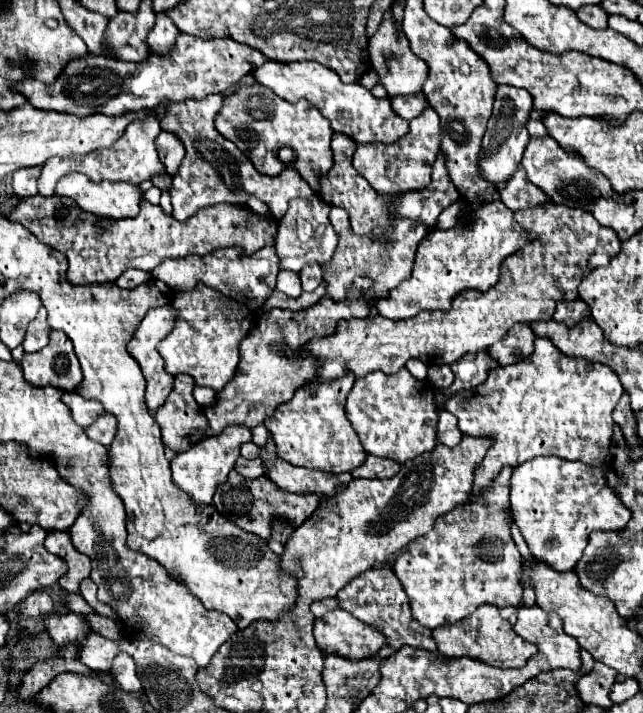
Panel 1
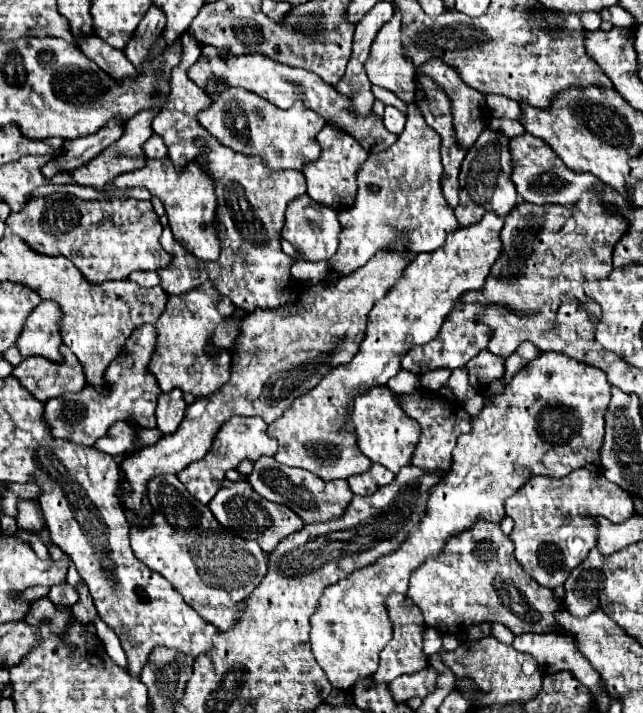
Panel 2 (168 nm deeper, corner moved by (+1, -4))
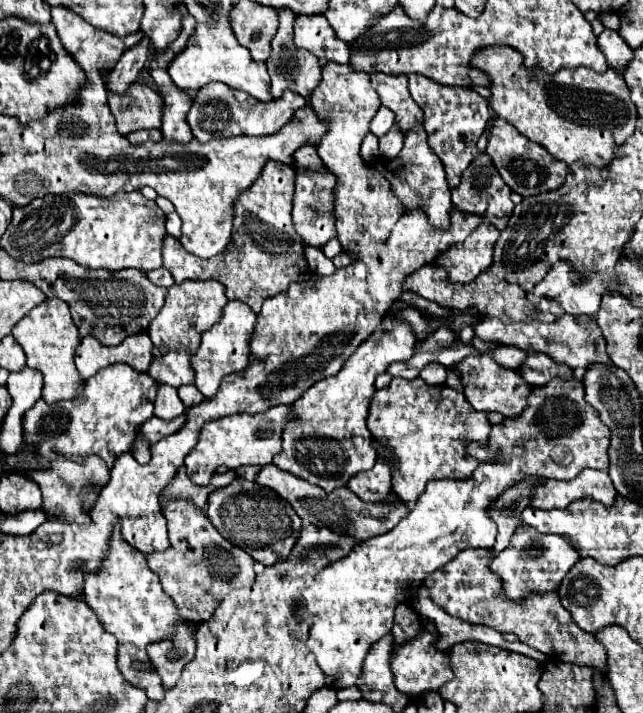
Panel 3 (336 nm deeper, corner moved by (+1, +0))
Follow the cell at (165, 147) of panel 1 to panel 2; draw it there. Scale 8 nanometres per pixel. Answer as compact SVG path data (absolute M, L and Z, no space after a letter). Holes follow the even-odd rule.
M153 134L153 138L145 142L145 156L147 158L165 158L167 156L167 146L159 134Z

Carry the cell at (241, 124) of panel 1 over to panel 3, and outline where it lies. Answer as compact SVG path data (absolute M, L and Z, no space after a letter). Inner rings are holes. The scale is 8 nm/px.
M213 82L201 88L199 94L195 96L195 102L187 114L187 122L193 130L193 136L199 142L209 142L213 138L231 138L241 134L267 136L279 132L287 122L291 122L301 106L307 106L307 100L293 90L285 90L283 96L273 102L261 102L243 90L235 90L231 86Z

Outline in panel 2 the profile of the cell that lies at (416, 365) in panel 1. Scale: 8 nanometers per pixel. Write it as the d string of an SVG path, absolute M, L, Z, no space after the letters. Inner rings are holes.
M401 370L397 376L393 376L389 382L387 382L389 390L393 390L395 394L403 394L403 392L415 392L415 388L419 386L419 378L413 374L413 372L407 372L407 370Z

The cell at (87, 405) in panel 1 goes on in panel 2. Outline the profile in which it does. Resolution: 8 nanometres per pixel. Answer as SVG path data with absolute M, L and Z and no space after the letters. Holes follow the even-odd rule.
M151 324L141 326L141 330L133 332L133 336L123 346L127 356L119 354L113 364L105 370L105 392L95 390L93 386L85 386L77 394L63 394L57 398L51 398L45 404L45 422L49 424L49 430L53 438L63 438L69 442L77 442L83 446L93 446L97 438L103 438L113 426L113 422L135 422L143 428L155 428L155 408L157 408L157 396L161 394L157 380L149 372L149 360L155 350L157 334Z

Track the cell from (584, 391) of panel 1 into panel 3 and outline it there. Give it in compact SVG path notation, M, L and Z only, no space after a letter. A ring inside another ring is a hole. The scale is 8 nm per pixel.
M553 378L543 386L533 386L527 408L515 416L505 418L501 424L491 426L491 434L487 444L485 442L469 442L465 450L469 456L475 456L479 460L479 466L475 472L465 480L433 480L427 482L425 492L409 512L391 532L385 532L377 538L369 538L357 548L345 556L343 560L337 560L323 568L315 582L303 592L301 602L303 610L301 616L309 618L313 622L311 632L315 634L315 656L319 668L327 676L327 686L339 690L353 686L355 680L361 674L363 660L369 654L371 646L381 640L385 634L391 632L393 626L393 610L399 602L405 602L411 588L411 600L417 594L417 588L421 580L431 574L433 570L445 566L449 560L457 556L457 552L465 548L493 548L495 536L497 536L497 524L489 516L489 510L493 502L511 486L517 482L529 478L529 476L541 476L541 478L555 478L555 480L571 480L575 478L583 468L597 468L607 470L609 458L605 454L609 446L609 430L601 420L597 418L597 410L589 406L585 400L585 386L579 378Z

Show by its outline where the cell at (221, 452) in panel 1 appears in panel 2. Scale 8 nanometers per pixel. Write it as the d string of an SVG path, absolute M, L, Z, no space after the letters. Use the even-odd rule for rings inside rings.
M257 416L255 418L229 418L229 422L225 422L225 426L221 426L221 430L217 432L217 438L213 440L209 454L203 460L189 464L185 470L177 474L177 478L185 484L185 488L189 490L193 498L197 498L201 504L209 504L209 500L221 488L227 470L237 468L239 462L243 460L257 462L257 458L275 456L275 452L277 452L277 440L269 438L267 424L263 418L257 418Z

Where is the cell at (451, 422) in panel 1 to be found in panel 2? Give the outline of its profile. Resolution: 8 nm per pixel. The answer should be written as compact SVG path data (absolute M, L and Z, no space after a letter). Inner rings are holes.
M417 388L417 394L401 394L397 398L401 398L401 408L405 410L405 414L409 414L409 418L417 420L421 426L421 436L415 446L411 464L427 470L429 474L447 474L457 438L463 432L471 430L471 416L463 408L453 408L443 398L433 398L433 392L429 392L427 388Z

